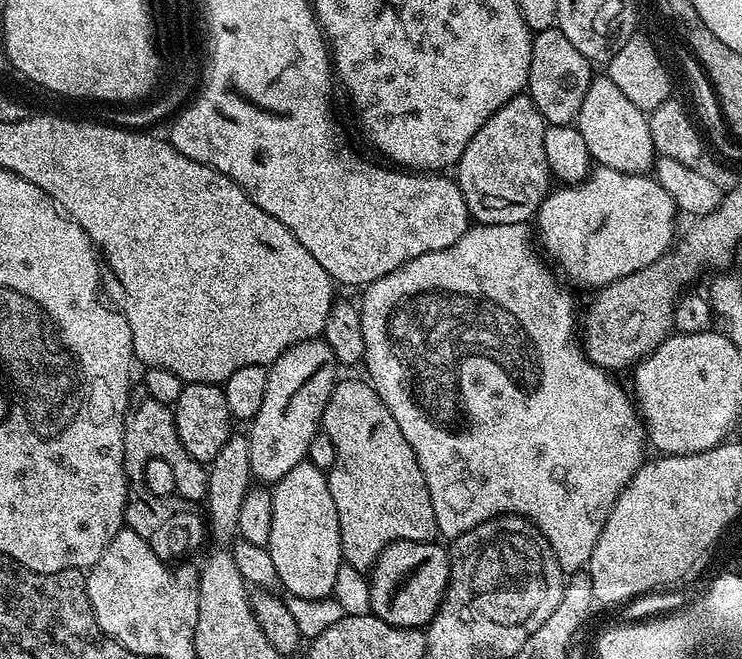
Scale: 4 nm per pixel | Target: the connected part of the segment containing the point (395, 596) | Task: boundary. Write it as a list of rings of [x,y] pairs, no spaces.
[[[394,540],[385,546],[376,559],[376,565],[370,573],[369,594],[371,613],[399,628],[419,628],[431,624],[435,612],[440,609],[444,600],[444,591],[448,588],[448,581],[452,578],[452,567],[448,561],[448,548],[427,540]]]

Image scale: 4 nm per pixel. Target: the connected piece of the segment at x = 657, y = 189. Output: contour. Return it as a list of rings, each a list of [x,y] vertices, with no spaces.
[[[596,166],[580,183],[557,189],[557,192],[556,189],[549,191],[544,197],[540,211],[534,217],[534,228],[536,224],[539,247],[560,263],[561,270],[574,283],[589,284],[592,290],[599,290],[626,274],[634,274],[634,270],[642,270],[642,266],[650,266],[673,247],[678,209],[670,194],[666,194],[651,175],[626,174]]]

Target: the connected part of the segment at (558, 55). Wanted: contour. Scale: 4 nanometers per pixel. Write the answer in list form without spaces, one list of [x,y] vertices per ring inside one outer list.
[[[553,26],[535,33],[532,37],[532,57],[526,94],[538,106],[545,125],[572,124],[582,110],[582,98],[594,79],[593,61],[580,53],[578,46]]]

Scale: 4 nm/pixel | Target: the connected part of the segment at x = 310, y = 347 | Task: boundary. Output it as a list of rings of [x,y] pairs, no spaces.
[[[323,338],[298,342],[290,346],[268,368],[266,394],[262,410],[250,422],[249,466],[251,475],[261,485],[272,486],[294,466],[305,463],[310,438],[321,431],[326,402],[338,383],[338,365],[334,350]]]

